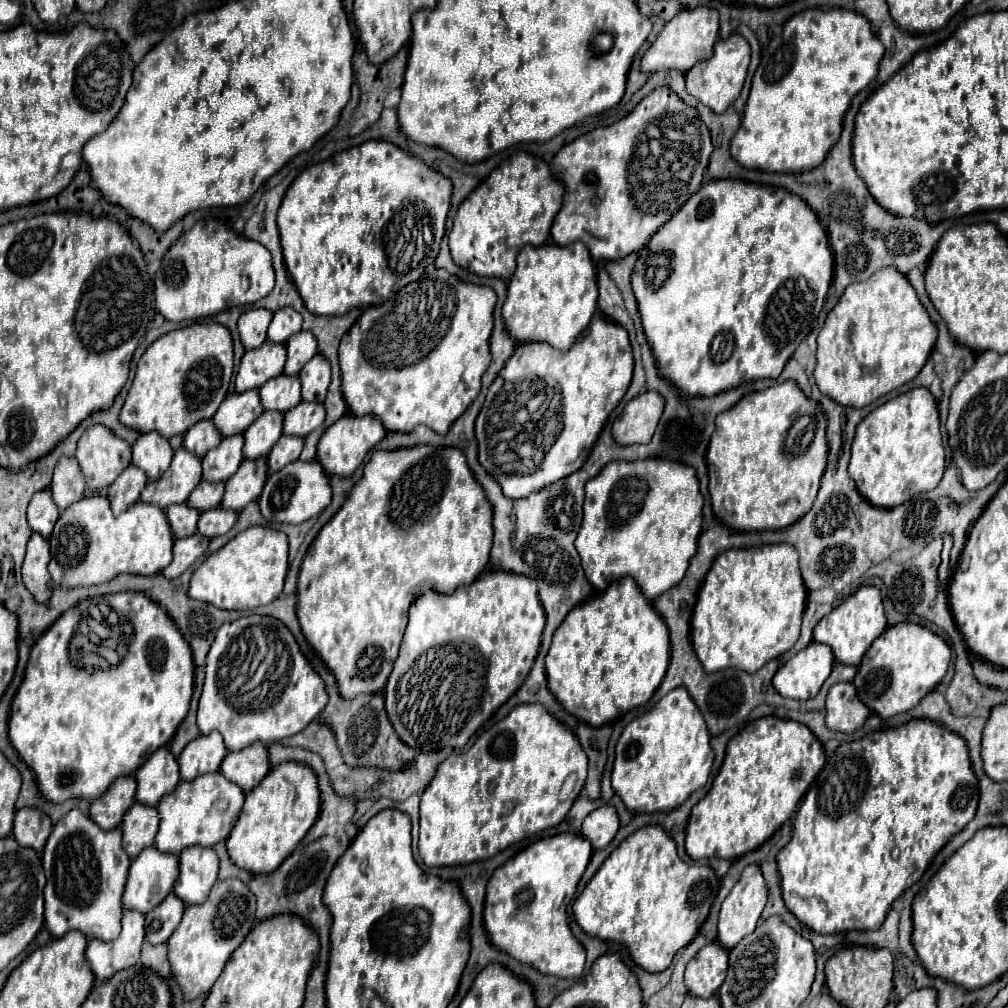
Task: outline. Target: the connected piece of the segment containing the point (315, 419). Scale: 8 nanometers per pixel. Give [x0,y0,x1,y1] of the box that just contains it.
[285,402,325,438]

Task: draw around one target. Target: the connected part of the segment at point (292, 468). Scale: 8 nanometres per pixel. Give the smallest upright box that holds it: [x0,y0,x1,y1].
[259,462,331,524]

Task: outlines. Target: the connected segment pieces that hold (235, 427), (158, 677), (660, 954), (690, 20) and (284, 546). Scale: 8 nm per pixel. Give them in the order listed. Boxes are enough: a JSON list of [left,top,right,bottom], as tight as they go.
[[213,390,263,436],[9,592,195,802],[573,826,719,972],[641,6,719,72],[189,526,289,610]]

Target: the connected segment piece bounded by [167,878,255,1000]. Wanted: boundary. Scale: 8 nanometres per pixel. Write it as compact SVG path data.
M237 878L215 882L203 904L193 904L185 908L179 928L175 928L173 936L167 940L171 970L185 994L185 1000L193 1000L199 994L207 994L211 990L233 950L249 934L253 926L253 916L255 896Z

